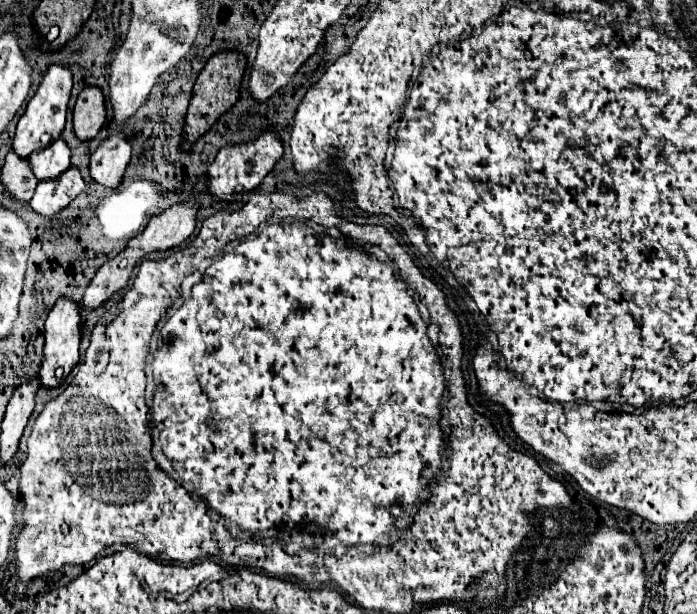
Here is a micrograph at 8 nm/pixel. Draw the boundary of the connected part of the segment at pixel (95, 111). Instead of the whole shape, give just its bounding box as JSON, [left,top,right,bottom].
[74,84,106,140]

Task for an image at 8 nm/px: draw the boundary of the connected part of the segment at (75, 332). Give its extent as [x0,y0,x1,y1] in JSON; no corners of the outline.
[40,296,82,386]

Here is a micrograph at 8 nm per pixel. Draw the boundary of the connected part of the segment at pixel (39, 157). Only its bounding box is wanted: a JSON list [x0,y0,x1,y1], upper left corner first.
[30,136,70,180]

